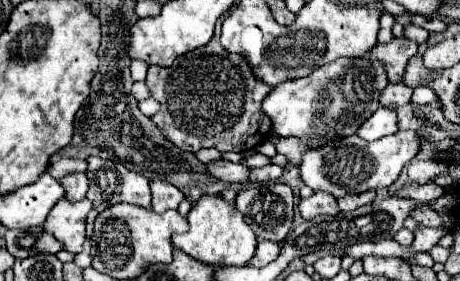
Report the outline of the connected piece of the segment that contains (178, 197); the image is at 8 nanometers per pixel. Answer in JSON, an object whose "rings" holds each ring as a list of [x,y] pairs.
{"rings":[[[163,180],[151,182],[151,194],[153,194],[153,210],[155,212],[165,212],[169,208],[177,208],[179,202],[185,198],[179,188],[175,188]]]}

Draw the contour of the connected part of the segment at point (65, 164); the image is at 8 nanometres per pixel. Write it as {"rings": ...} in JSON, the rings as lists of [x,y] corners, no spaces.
{"rings":[[[59,158],[57,162],[51,162],[47,172],[53,176],[53,178],[65,178],[67,174],[73,174],[73,172],[85,172],[87,170],[87,160],[71,160],[71,158]]]}

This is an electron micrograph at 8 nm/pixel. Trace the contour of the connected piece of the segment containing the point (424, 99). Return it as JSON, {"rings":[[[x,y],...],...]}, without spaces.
{"rings":[[[417,86],[417,88],[413,90],[411,102],[413,102],[413,104],[439,104],[439,98],[437,98],[437,94],[435,94],[431,88],[427,88],[427,86]]]}

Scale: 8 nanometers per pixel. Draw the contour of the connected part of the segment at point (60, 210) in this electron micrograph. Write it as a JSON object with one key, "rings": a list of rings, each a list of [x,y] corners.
{"rings":[[[63,198],[47,216],[43,228],[51,232],[59,242],[63,242],[67,252],[79,254],[85,242],[85,220],[93,208],[95,206],[91,200],[69,202],[67,198]]]}

